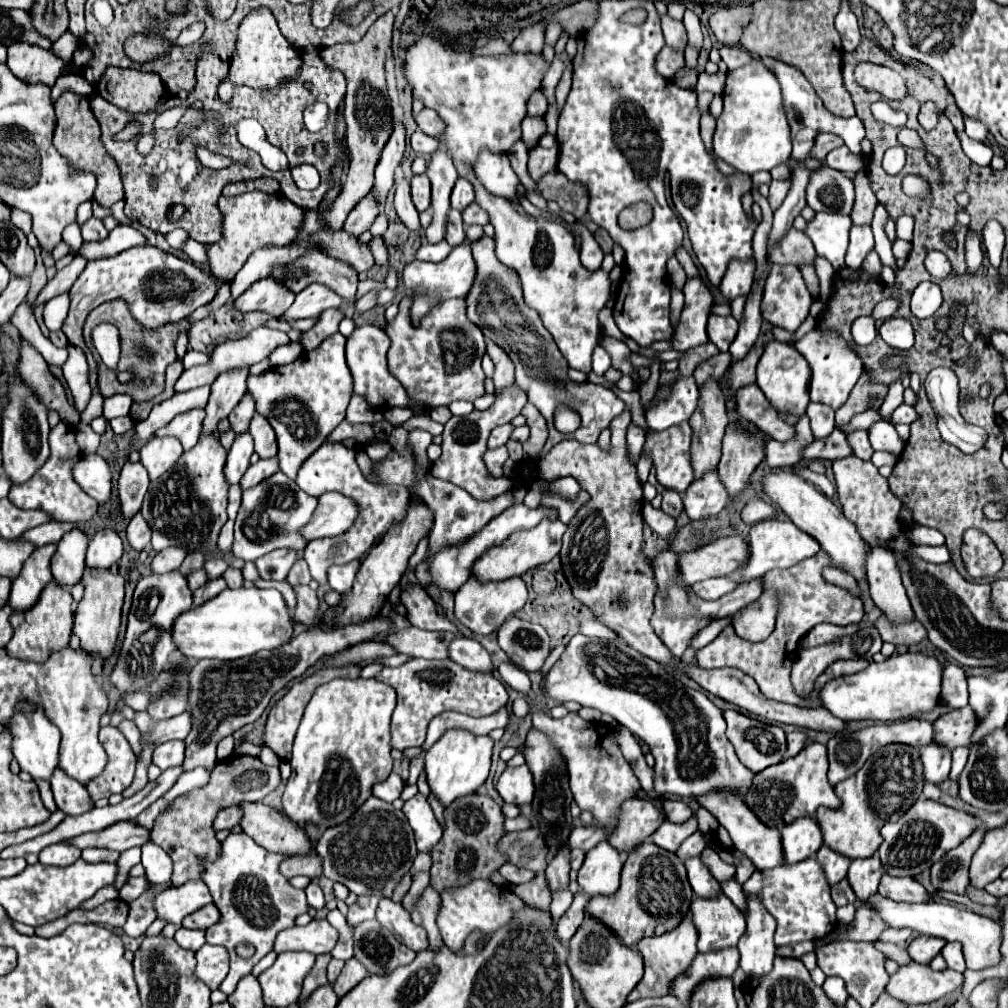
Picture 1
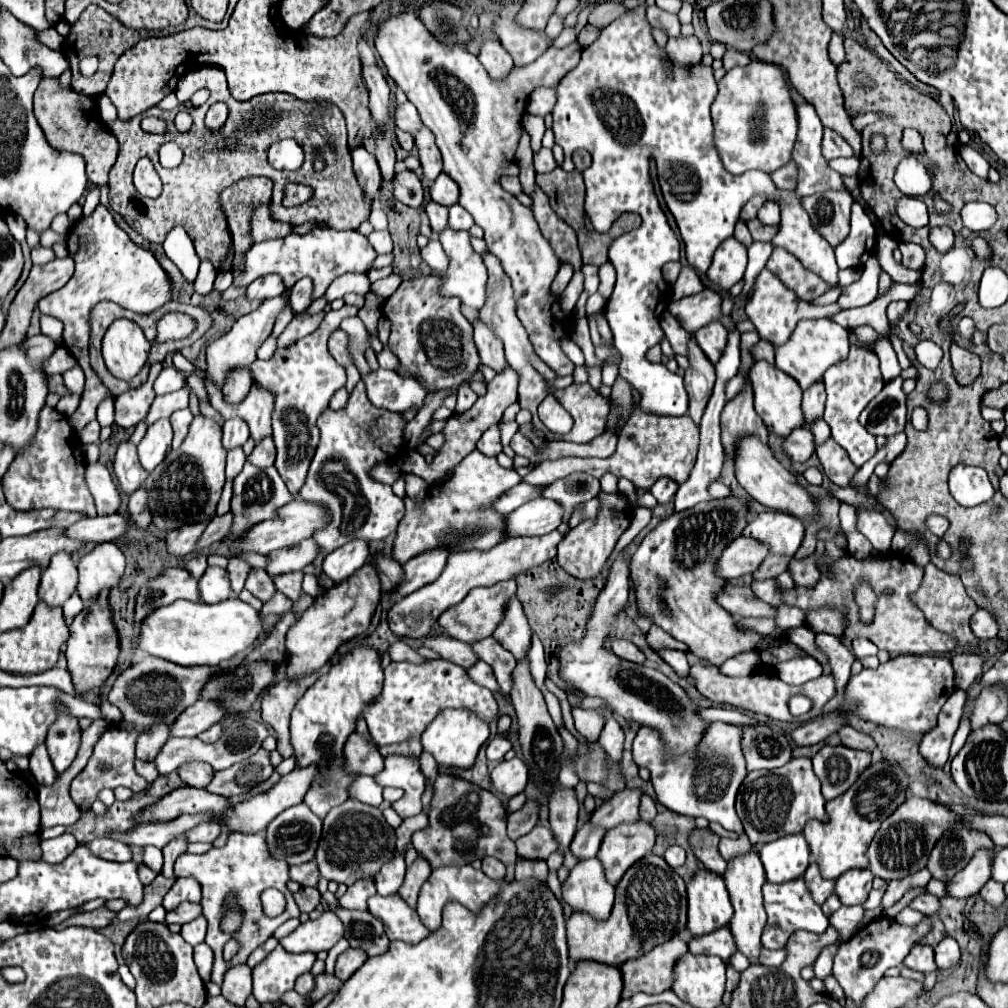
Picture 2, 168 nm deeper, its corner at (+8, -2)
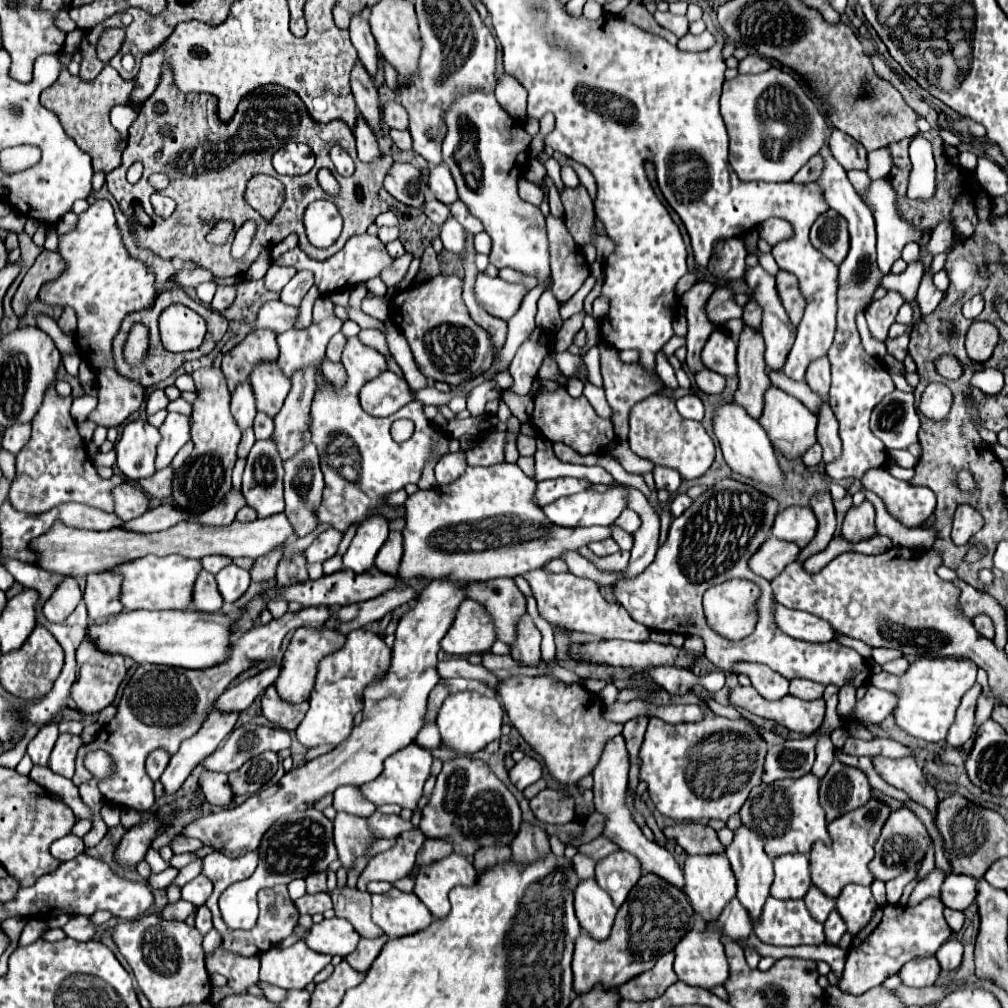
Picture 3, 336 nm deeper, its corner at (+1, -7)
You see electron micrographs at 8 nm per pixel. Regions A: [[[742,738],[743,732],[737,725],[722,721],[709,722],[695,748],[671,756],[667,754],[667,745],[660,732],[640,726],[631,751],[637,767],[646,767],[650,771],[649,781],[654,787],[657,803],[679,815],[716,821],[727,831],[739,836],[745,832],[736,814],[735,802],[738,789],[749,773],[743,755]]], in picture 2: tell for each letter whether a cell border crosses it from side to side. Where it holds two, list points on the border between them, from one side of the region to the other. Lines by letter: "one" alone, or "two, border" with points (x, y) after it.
A: one

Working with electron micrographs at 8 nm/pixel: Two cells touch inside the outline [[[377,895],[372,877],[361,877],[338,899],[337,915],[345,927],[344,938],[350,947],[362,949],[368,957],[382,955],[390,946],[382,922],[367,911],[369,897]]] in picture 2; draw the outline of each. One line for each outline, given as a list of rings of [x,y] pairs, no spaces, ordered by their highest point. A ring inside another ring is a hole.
[[[361,877],[352,885],[347,886],[347,891],[338,899],[340,906],[346,909],[367,911],[369,897],[377,895],[377,890],[372,877]]]
[[[339,906],[336,913],[345,927],[344,938],[350,947],[362,949],[368,957],[382,955],[390,946],[382,922],[368,911],[357,911]]]

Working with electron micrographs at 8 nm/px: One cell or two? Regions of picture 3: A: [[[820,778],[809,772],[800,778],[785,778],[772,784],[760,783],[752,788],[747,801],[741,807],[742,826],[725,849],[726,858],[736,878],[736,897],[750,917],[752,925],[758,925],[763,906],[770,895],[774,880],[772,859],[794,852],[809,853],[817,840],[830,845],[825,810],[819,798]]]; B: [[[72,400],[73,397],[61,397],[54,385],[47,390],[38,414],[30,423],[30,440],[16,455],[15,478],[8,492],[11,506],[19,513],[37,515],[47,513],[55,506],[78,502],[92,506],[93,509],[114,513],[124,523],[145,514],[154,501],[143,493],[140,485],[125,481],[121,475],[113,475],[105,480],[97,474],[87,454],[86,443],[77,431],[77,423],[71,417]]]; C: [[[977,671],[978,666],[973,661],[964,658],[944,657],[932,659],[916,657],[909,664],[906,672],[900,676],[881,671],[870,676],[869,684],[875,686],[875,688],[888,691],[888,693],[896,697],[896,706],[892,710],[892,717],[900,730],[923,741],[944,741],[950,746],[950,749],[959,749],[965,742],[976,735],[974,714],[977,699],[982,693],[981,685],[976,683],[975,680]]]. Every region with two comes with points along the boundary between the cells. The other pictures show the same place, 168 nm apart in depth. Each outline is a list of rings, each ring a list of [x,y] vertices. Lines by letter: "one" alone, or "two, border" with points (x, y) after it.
A: two, border (742, 825), (748, 827), (762, 841), (764, 851), (772, 858)
B: two, border (125, 481), (111, 489), (114, 512)
C: two, border (976, 683), (960, 699), (944, 741)

